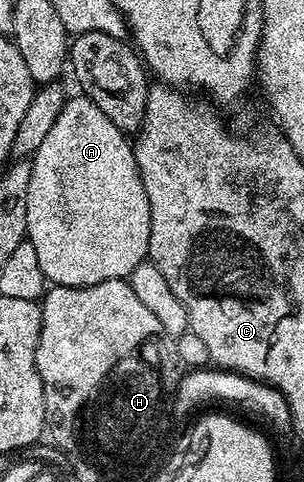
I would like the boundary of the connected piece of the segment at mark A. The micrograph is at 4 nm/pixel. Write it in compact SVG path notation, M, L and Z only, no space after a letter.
M77 96L69 97L64 103L62 112L58 112L58 120L54 120L50 132L46 132L46 140L42 140L42 148L38 148L30 158L32 171L30 172L30 196L26 204L26 228L28 236L26 241L34 244L34 252L40 261L45 279L52 286L89 286L90 284L102 284L102 280L114 280L115 278L127 279L128 275L138 268L148 258L148 245L150 244L150 200L146 200L146 188L140 179L140 169L136 163L136 152L129 135L123 134L102 113L102 108L94 104L88 98Z

